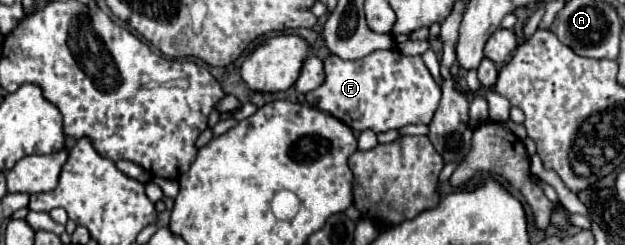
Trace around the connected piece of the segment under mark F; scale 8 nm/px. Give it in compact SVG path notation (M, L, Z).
M397 48L375 50L351 62L327 56L323 64L325 82L307 92L305 98L311 106L329 112L357 132L367 128L373 132L387 132L407 124L429 124L441 100L441 86L435 82L421 56L405 56Z

